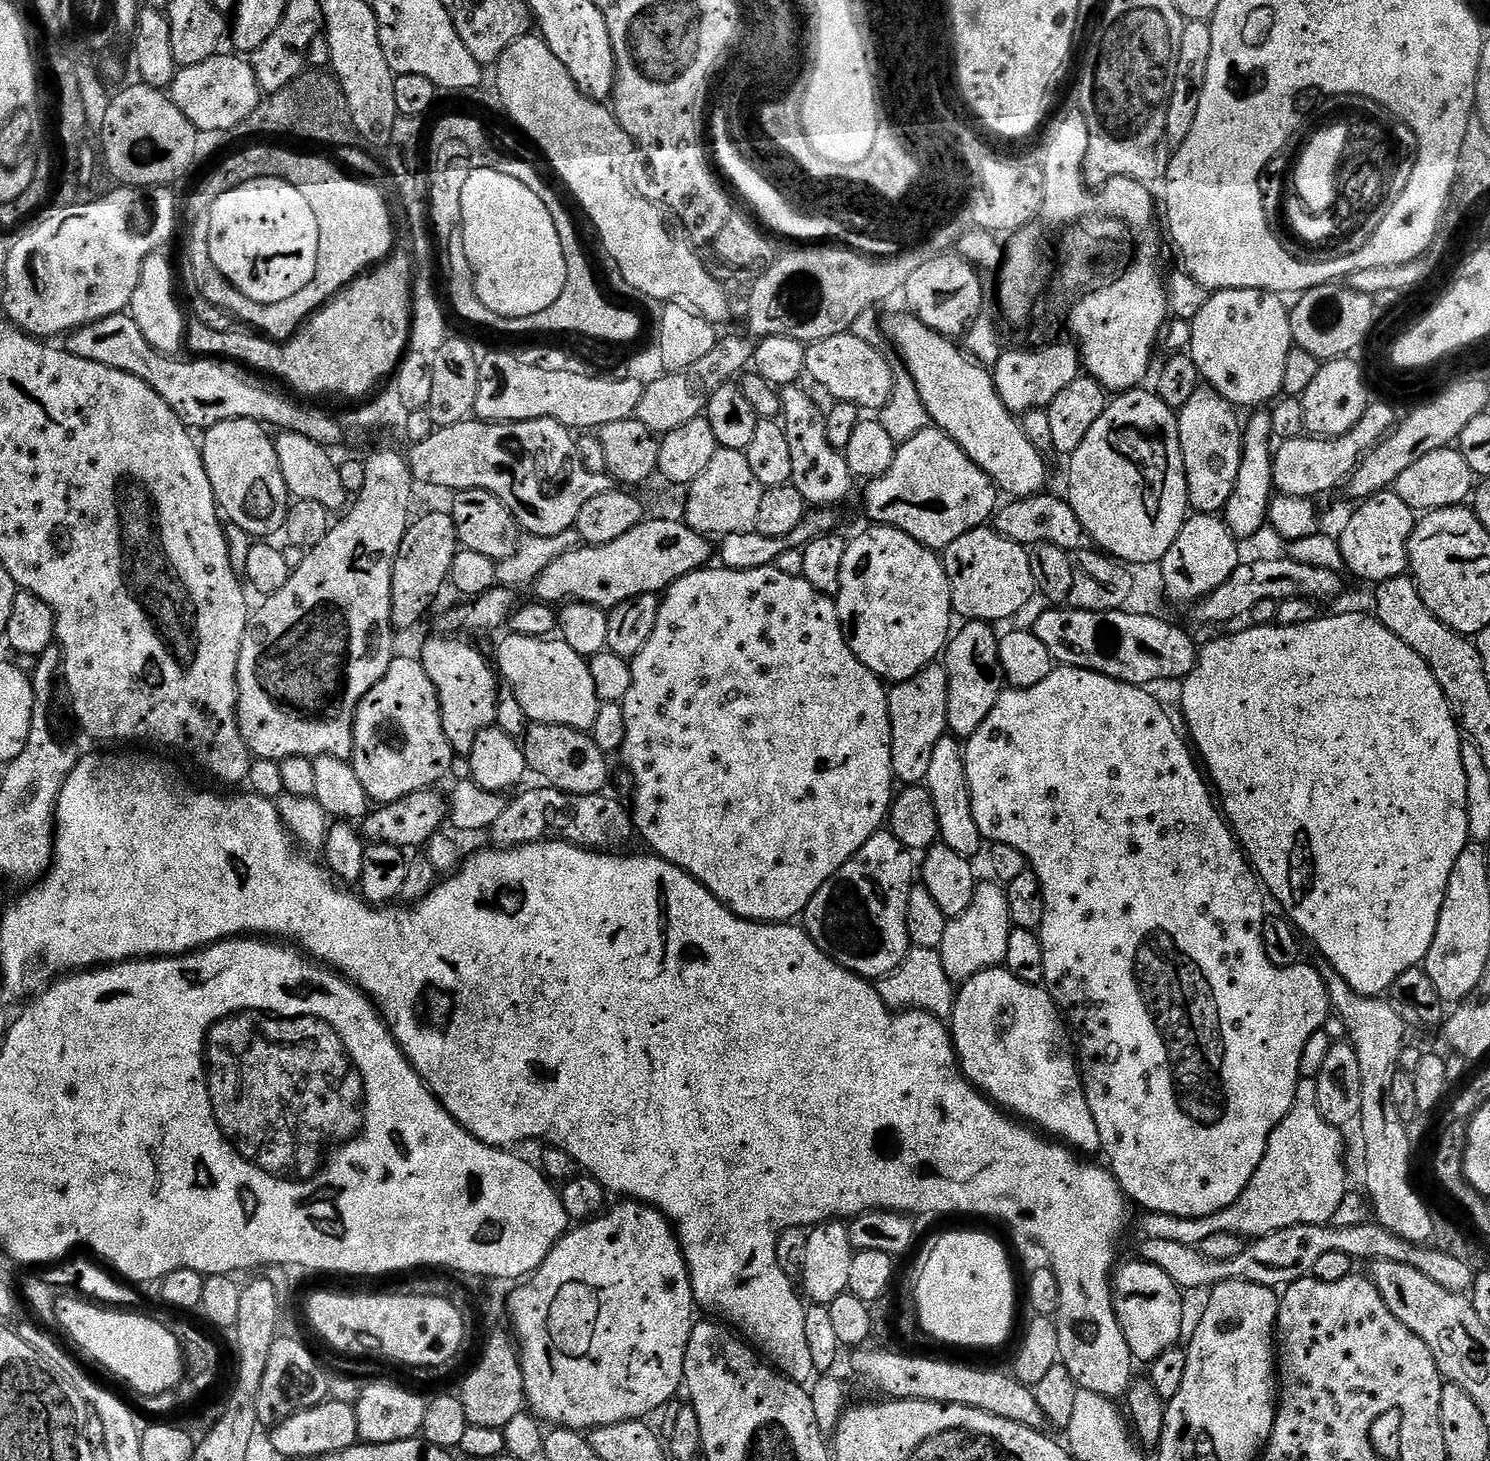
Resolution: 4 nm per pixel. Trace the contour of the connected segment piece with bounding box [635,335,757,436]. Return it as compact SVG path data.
M723 335L717 339L713 350L710 350L706 357L684 372L667 373L660 380L645 385L635 417L657 436L663 436L670 430L684 426L686 422L703 415L715 390L737 377L734 375L741 375L746 370L744 368L753 363L757 341L750 336L744 338Z

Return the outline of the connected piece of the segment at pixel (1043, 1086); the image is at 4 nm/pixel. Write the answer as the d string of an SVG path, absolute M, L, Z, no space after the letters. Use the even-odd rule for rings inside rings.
M1002 966L980 971L959 987L950 1017L950 1031L961 1072L993 1103L1041 1131L1050 1132L1049 1135L1064 1141L1079 1153L1099 1151L1101 1139L1086 1102L1072 1036L1063 1013L1046 988L1022 982Z

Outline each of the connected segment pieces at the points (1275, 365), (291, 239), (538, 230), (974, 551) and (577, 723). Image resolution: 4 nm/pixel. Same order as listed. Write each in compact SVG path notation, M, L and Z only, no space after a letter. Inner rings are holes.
M1258 288L1216 290L1190 321L1190 355L1203 383L1241 409L1259 409L1284 391L1286 362L1294 345L1290 308L1280 300L1283 299L1277 293Z
M258 178L219 196L210 212L208 241L210 258L220 275L236 291L259 304L277 304L294 298L298 290L306 290L306 282L314 278L314 266L318 266L318 218L314 218L306 198L290 182L278 178Z
M493 168L474 170L474 174L466 178L462 191L461 225L465 232L466 258L470 258L472 273L476 275L478 298L482 298L494 314L526 318L542 314L542 310L558 302L558 294L562 294L562 286L566 286L566 254L562 254L562 242L550 210L546 210L542 198L531 192L530 186L518 182L518 178L510 178L510 174L498 174Z
M995 527L975 528L943 549L944 569L952 591L952 610L965 621L983 620L995 625L996 620L1016 616L1037 595L1034 570L1030 570L1029 549L1010 542Z
M506 636L496 648L494 664L503 683L514 690L514 698L518 698L518 706L526 710L529 721L557 724L591 733L601 702L594 678L590 678L588 660L578 655L562 638Z

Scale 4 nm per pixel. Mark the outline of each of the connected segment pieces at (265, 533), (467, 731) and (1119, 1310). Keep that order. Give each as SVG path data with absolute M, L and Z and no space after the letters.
M252 420L218 422L202 436L202 451L206 474L214 490L217 509L226 517L228 524L242 526L253 538L272 538L284 527L290 497L288 487L278 466L278 454L269 429Z
M440 636L425 642L424 649L418 652L418 659L426 674L430 674L430 682L434 682L440 703L442 730L446 730L453 753L468 756L470 750L474 750L474 738L478 738L482 730L495 725L498 676L489 657L487 660L478 649L471 648L464 641L467 639Z
M1141 1260L1123 1264L1113 1273L1115 1314L1122 1326L1122 1334L1126 1334L1133 1361L1151 1362L1181 1343L1180 1335L1184 1332L1183 1293L1157 1265Z

